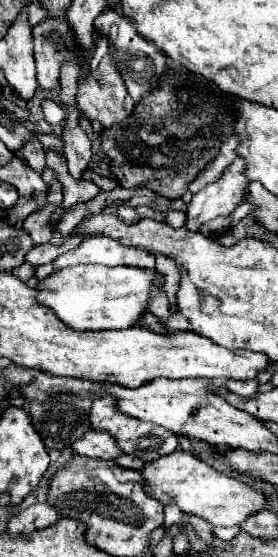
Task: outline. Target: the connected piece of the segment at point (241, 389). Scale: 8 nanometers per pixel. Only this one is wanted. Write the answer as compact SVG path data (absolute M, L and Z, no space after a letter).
M248 379L248 381L226 381L224 383L226 389L234 395L242 395L242 397L252 397L258 389L258 381L256 379Z

